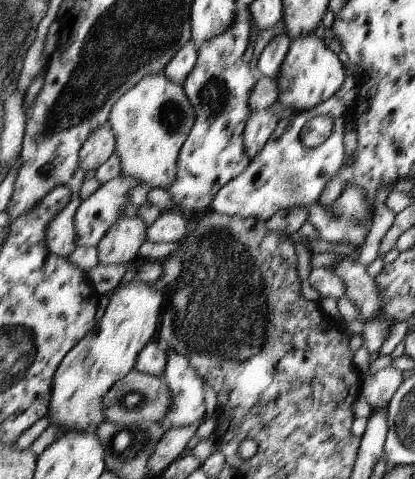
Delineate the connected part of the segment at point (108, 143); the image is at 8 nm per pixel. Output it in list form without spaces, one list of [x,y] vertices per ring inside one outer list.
[[[111,124],[101,126],[81,150],[82,166],[85,170],[97,171],[117,151],[118,137]]]

